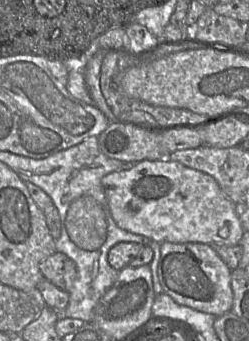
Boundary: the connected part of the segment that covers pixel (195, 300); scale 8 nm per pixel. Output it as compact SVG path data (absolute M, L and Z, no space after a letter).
M160 243L159 281L164 292L180 305L215 316L222 316L231 311L233 306L231 271L209 244Z

